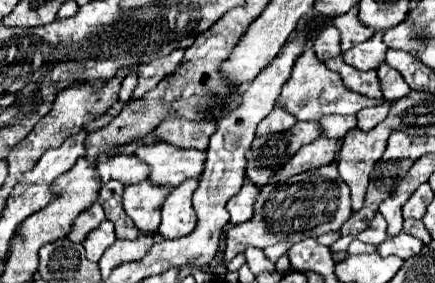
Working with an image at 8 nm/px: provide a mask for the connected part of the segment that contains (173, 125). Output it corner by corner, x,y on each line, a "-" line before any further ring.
165,118
155,132
163,132
167,142
177,148
197,148
205,150
209,146
209,138
215,132
215,118
207,120
187,120
187,118

